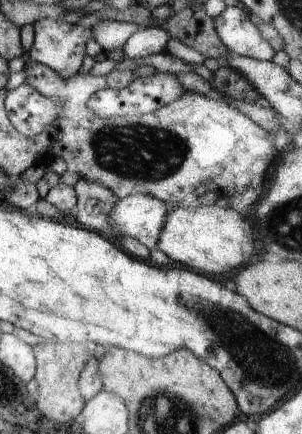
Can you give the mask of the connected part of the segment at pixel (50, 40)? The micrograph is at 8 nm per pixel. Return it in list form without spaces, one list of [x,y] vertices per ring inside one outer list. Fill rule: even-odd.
[[[42,18],[35,21],[34,26],[34,43],[26,56],[30,60],[34,60],[46,64],[53,69],[62,79],[74,77],[80,74],[82,59],[87,55],[85,45],[94,37],[94,26],[83,27],[80,24],[69,24],[60,22],[50,18]]]

